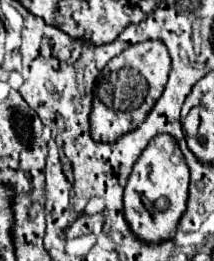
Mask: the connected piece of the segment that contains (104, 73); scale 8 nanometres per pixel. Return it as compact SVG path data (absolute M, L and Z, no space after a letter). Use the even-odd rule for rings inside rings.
M160 41L136 43L106 63L96 81L90 111L90 137L98 143L114 143L132 129L140 127L154 103L160 99L172 61L168 49ZM128 63L128 65L126 65Z

